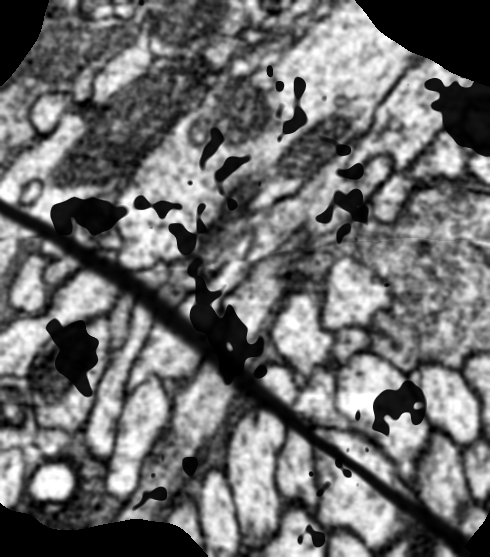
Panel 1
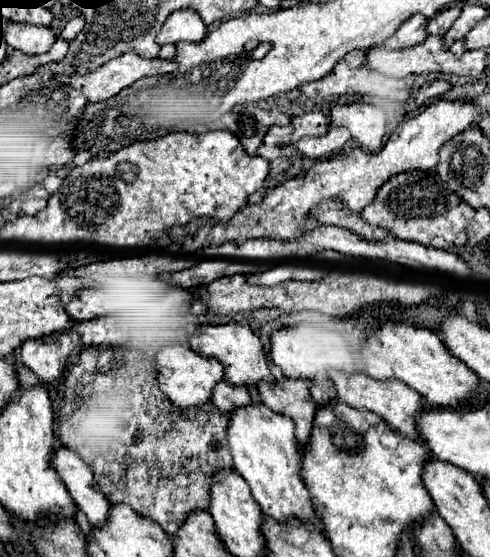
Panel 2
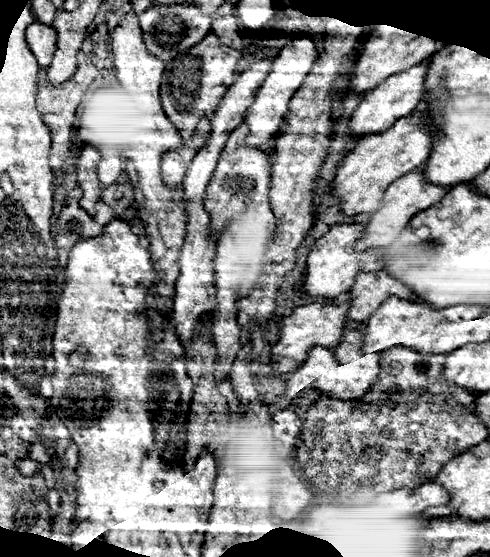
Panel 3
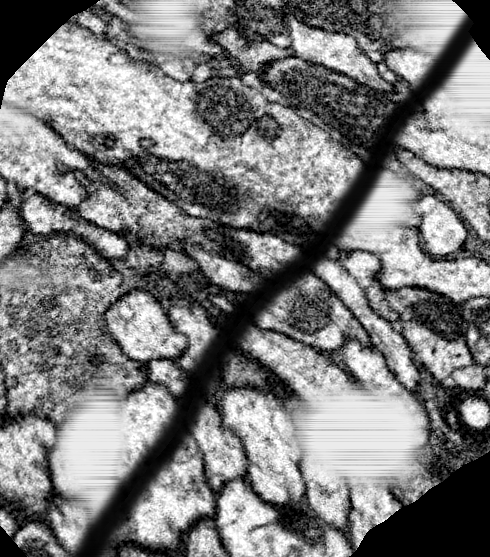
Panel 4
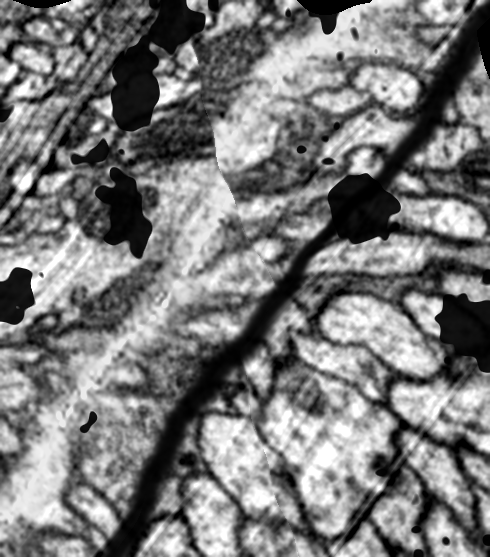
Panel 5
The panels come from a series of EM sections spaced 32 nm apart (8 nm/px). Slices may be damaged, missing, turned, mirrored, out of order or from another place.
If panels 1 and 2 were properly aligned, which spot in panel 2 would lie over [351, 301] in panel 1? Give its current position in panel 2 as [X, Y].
[193, 381]

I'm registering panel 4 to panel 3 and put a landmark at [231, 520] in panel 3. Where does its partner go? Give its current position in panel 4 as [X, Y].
[44, 154]

